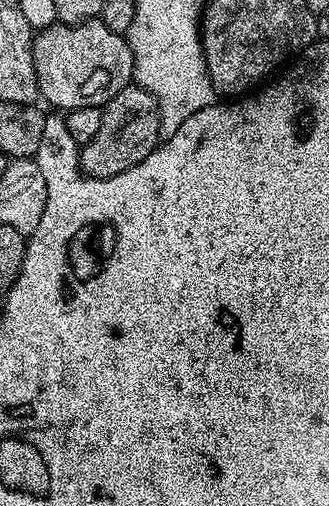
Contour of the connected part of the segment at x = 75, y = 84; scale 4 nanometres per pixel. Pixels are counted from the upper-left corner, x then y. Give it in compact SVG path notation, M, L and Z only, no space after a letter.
M96 18L82 24L55 23L41 32L39 29L32 42L39 95L56 107L53 109L98 108L109 104L114 94L133 83L132 51L121 33L110 30Z

